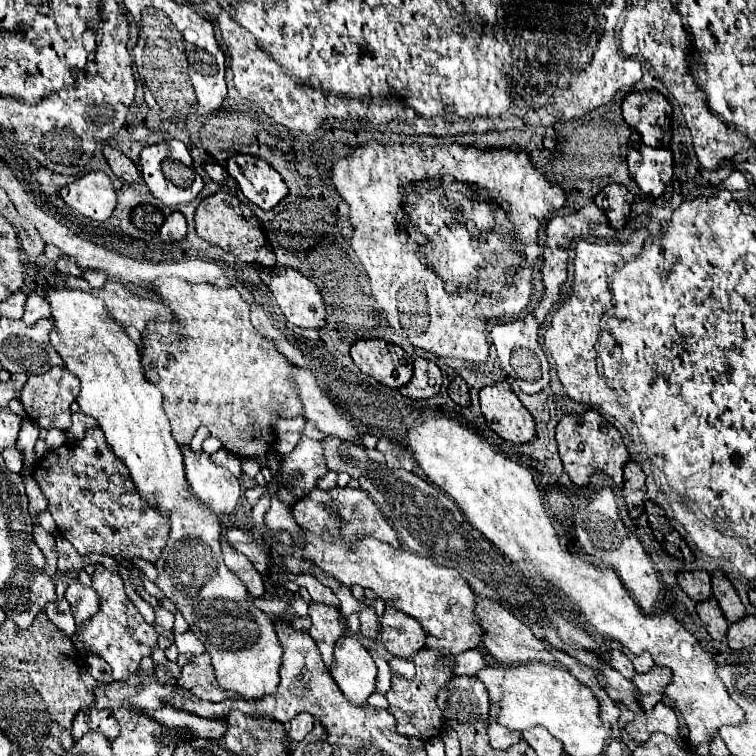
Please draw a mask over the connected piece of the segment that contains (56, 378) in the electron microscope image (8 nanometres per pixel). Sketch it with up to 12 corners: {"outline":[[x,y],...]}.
{"outline":[[66,368],[30,376],[22,406],[40,428],[70,428],[80,392]]}

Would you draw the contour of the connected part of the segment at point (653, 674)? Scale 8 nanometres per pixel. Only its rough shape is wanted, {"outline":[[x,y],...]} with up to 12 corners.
{"outline":[[670,668],[636,674],[640,704],[650,712],[672,680]]}

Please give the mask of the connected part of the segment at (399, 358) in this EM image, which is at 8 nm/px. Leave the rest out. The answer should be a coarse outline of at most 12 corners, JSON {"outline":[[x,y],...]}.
{"outline":[[380,338],[354,342],[364,374],[390,388],[412,376],[412,358]]}

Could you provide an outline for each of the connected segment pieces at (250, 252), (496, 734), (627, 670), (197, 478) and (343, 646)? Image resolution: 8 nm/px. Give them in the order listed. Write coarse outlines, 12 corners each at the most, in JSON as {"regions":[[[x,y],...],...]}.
{"regions":[[[228,192],[198,204],[200,238],[270,268],[262,222]],[[490,704],[490,744],[496,750],[506,750],[520,742],[518,732],[496,722],[498,706]],[[620,650],[608,654],[608,664],[628,680],[636,674]],[[204,450],[182,452],[192,494],[218,516],[242,494]],[[340,636],[330,674],[350,704],[376,690],[376,664],[352,636]]]}

